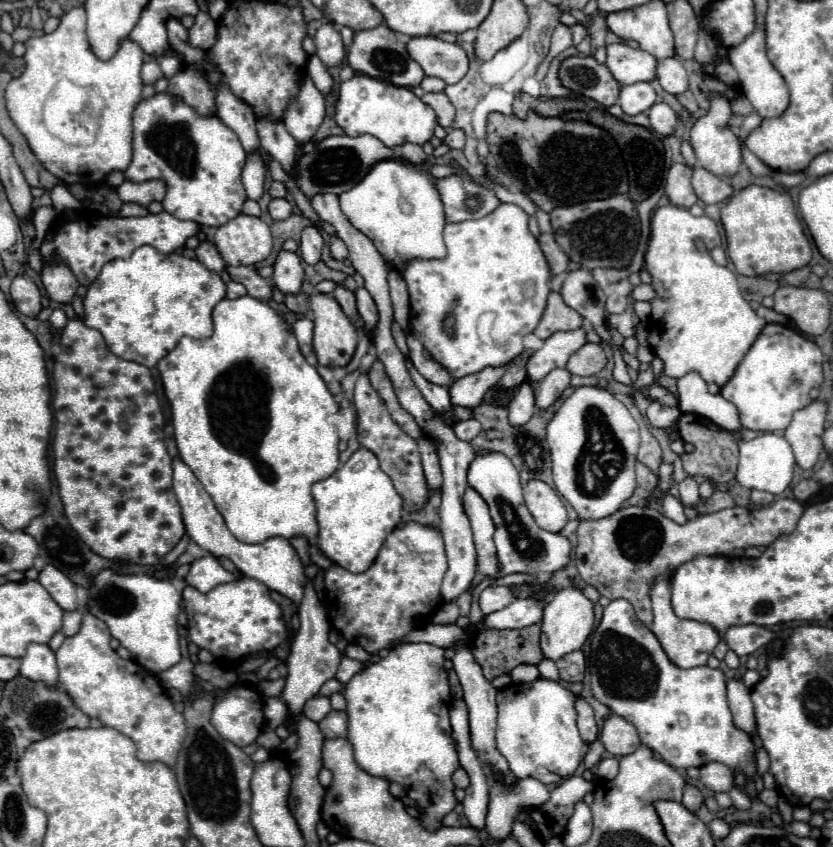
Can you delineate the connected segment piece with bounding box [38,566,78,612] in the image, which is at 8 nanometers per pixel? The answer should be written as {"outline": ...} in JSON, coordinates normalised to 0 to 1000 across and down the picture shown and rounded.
{"outline":[[[55,668],[48,675],[46,687],[55,694],[55,699],[62,704],[62,708],[77,720],[77,723],[86,723],[91,720],[91,692],[86,689],[86,685],[82,685],[82,680],[77,680],[77,675],[72,675],[70,671]]]}

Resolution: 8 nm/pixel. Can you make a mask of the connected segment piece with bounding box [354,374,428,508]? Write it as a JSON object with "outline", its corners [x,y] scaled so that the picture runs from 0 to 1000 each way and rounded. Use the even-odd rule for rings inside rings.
{"outline":[[[432,442],[427,451],[425,479],[430,489],[430,522],[451,536],[456,553],[471,564],[471,571],[478,579],[478,583],[485,588],[485,593],[495,593],[499,600],[507,600],[509,593],[514,590],[514,571],[507,557],[502,524],[468,494],[461,472],[456,472],[451,460],[444,456],[439,442]]]}

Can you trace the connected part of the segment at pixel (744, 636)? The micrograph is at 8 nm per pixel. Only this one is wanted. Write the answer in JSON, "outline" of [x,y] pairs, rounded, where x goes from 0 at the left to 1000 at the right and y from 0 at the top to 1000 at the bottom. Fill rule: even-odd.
{"outline":[[[896,737],[896,739],[876,739],[869,746],[869,753],[876,763],[876,767],[881,767],[886,774],[898,774],[903,770],[908,770],[912,763],[922,760],[932,749],[908,739],[908,737]]]}

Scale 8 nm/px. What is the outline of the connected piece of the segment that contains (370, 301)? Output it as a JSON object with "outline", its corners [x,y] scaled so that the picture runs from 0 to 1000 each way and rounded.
{"outline":[[[439,340],[427,342],[427,359],[430,359],[430,368],[432,368],[439,387],[449,390],[454,383],[454,364],[451,364],[451,357]]]}

